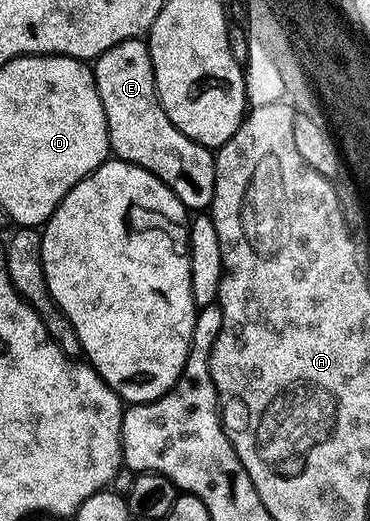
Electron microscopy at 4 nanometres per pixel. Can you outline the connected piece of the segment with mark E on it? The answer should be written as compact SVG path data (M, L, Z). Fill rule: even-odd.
M143 39L127 40L125 44L119 44L117 48L110 49L106 55L95 61L94 75L106 110L111 151L127 164L137 164L140 168L154 173L172 191L177 201L181 200L186 207L193 208L193 213L207 213L216 200L217 157L207 148L196 144L186 134L180 133L164 112L157 92L149 45Z

